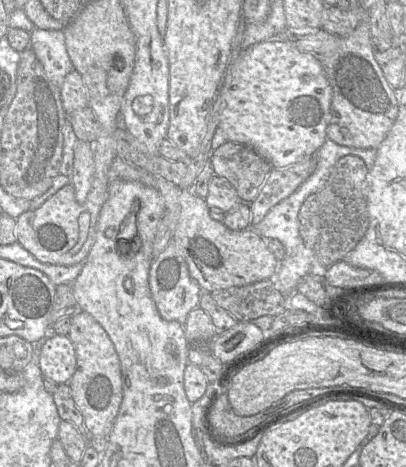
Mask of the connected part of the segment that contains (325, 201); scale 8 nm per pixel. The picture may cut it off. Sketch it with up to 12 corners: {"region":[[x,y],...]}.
{"region":[[344,156],[302,204],[315,269],[344,260],[369,227],[367,173]]}

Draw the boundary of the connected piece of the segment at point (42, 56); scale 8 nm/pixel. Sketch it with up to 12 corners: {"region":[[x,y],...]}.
{"region":[[35,28],[30,48],[61,88],[74,67],[63,30]]}

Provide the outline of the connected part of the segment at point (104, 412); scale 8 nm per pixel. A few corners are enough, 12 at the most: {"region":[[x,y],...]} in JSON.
{"region":[[89,313],[71,317],[68,382],[84,425],[107,438],[123,401],[121,364]]}

